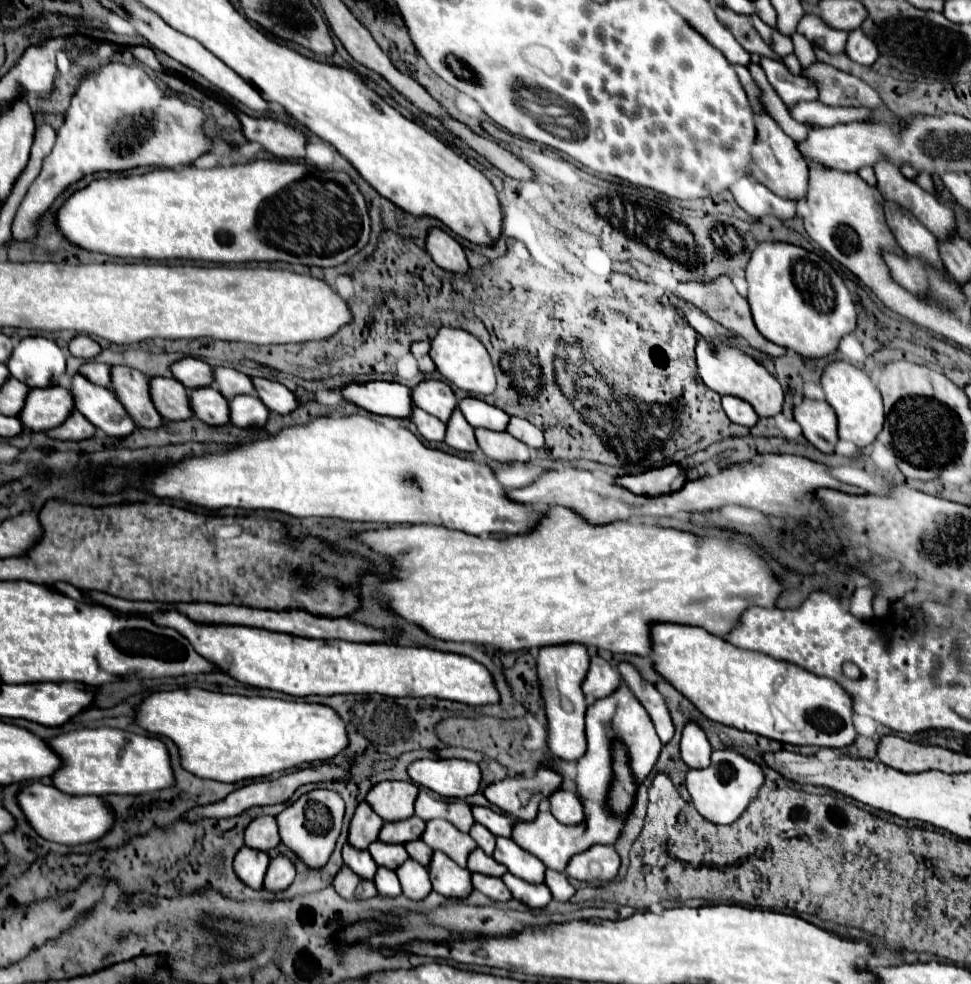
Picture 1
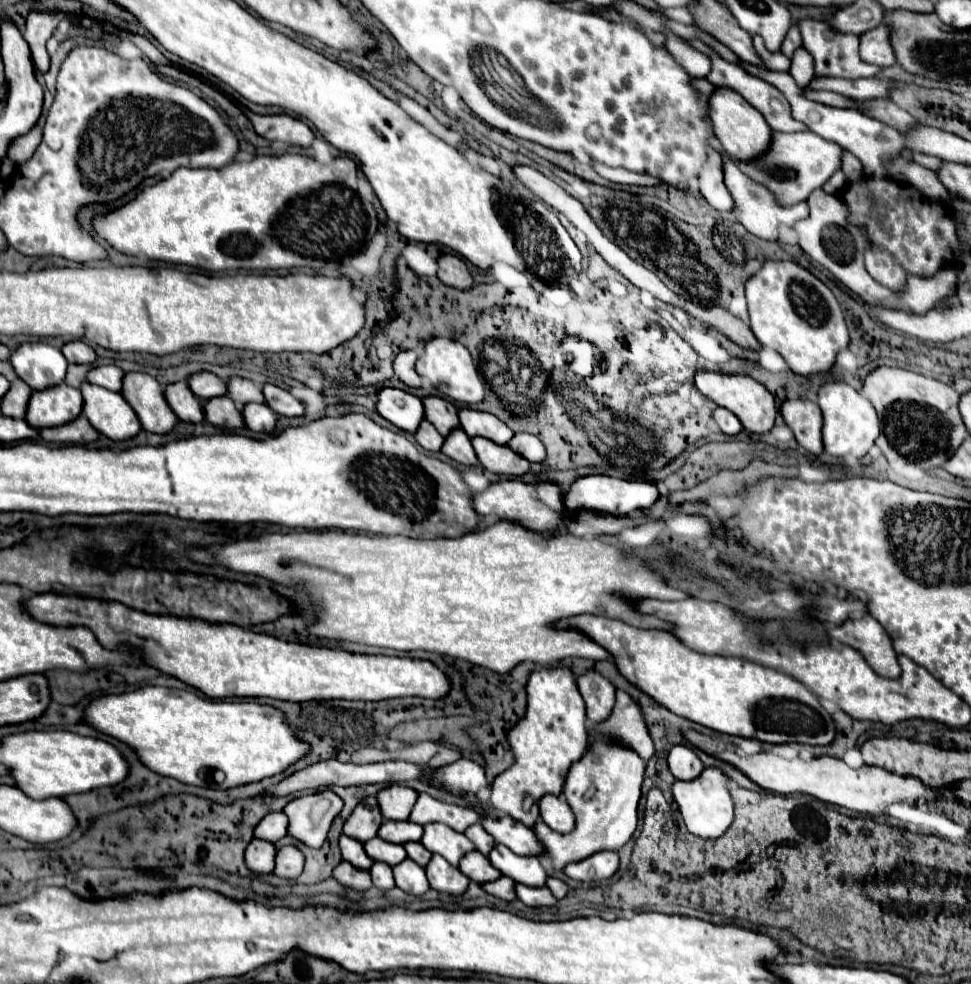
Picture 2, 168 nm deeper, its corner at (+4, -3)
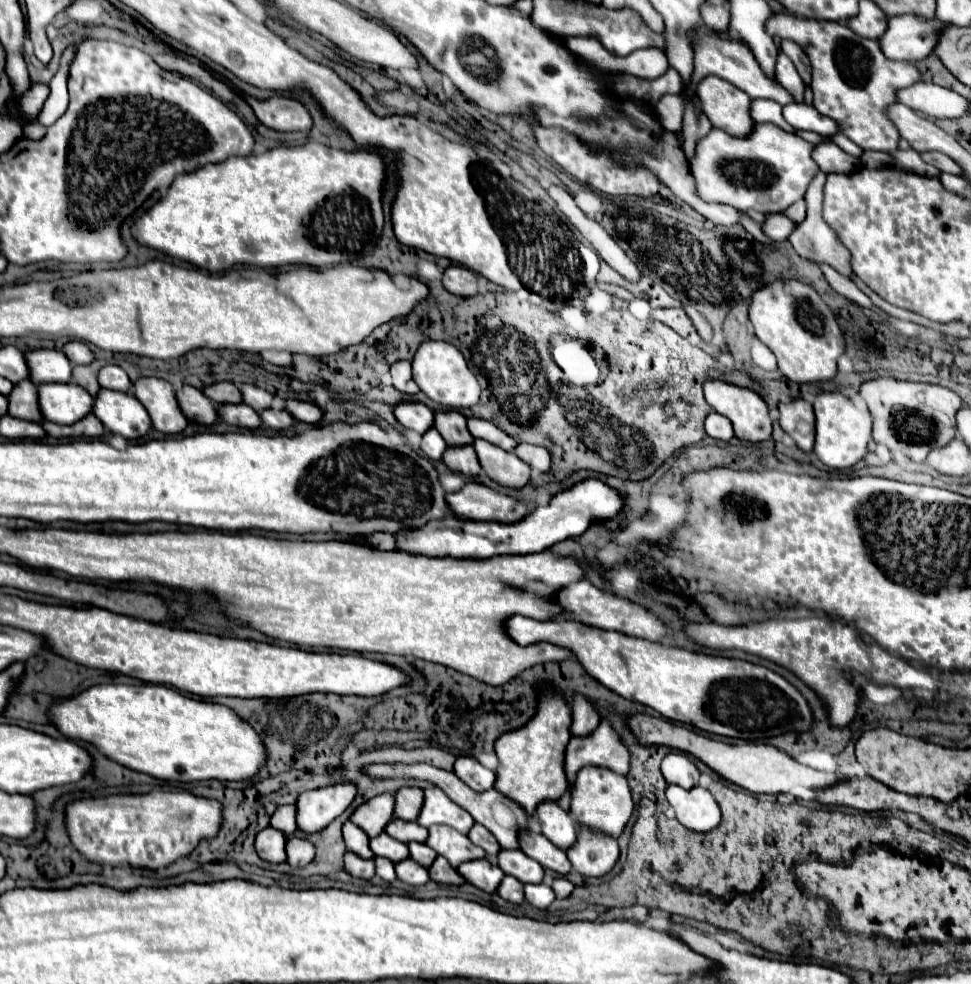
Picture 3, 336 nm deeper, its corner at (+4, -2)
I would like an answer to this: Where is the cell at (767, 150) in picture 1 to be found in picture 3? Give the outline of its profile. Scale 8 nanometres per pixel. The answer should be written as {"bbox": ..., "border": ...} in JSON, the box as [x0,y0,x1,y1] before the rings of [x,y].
{"bbox":[696,76,754,138],"border":[[[706,76],[696,84],[704,114],[714,128],[726,130],[730,136],[744,138],[754,122],[750,122],[750,98],[730,82],[718,76]]]}

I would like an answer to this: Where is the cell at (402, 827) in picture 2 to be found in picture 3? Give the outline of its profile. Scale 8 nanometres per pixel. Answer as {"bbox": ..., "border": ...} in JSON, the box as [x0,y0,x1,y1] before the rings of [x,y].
{"bbox":[386,818,428,842],"border":[[[394,818],[388,826],[386,826],[386,834],[390,834],[394,840],[398,842],[426,842],[428,838],[428,830],[424,826],[420,826],[418,822],[406,822],[406,820],[398,820]]]}

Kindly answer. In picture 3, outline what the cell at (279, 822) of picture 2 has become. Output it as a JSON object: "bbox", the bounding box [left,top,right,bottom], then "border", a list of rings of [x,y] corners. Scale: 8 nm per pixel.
{"bbox":[270,804,298,836],"border":[[[290,804],[290,806],[280,806],[276,812],[274,812],[274,818],[270,820],[270,826],[284,832],[286,836],[290,836],[298,826],[296,826],[296,806]]]}

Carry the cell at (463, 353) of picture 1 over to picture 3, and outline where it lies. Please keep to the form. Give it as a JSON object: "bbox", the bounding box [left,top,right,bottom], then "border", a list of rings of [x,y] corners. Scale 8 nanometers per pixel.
{"bbox":[412,342,480,408],"border":[[[422,342],[418,348],[414,360],[412,360],[412,378],[418,384],[418,388],[436,404],[448,406],[448,408],[470,408],[480,398],[480,384],[476,376],[470,372],[462,352],[448,344],[448,342]]]}

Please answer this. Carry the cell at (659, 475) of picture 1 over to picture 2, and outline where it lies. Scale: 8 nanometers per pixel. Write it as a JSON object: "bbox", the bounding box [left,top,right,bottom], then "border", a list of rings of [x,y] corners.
{"bbox":[566,475,660,515],"border":[[[588,475],[576,479],[566,491],[566,503],[574,507],[590,507],[592,511],[606,511],[610,515],[630,515],[636,509],[648,509],[660,499],[658,487],[654,481],[622,481],[608,475]]]}

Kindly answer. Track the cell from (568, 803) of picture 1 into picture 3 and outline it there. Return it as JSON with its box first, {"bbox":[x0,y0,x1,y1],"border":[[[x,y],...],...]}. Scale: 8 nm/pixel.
{"bbox":[536,802,576,850],"border":[[[542,802],[536,810],[540,832],[558,848],[568,850],[576,842],[574,822],[570,820],[568,812],[562,810],[556,802]]]}

